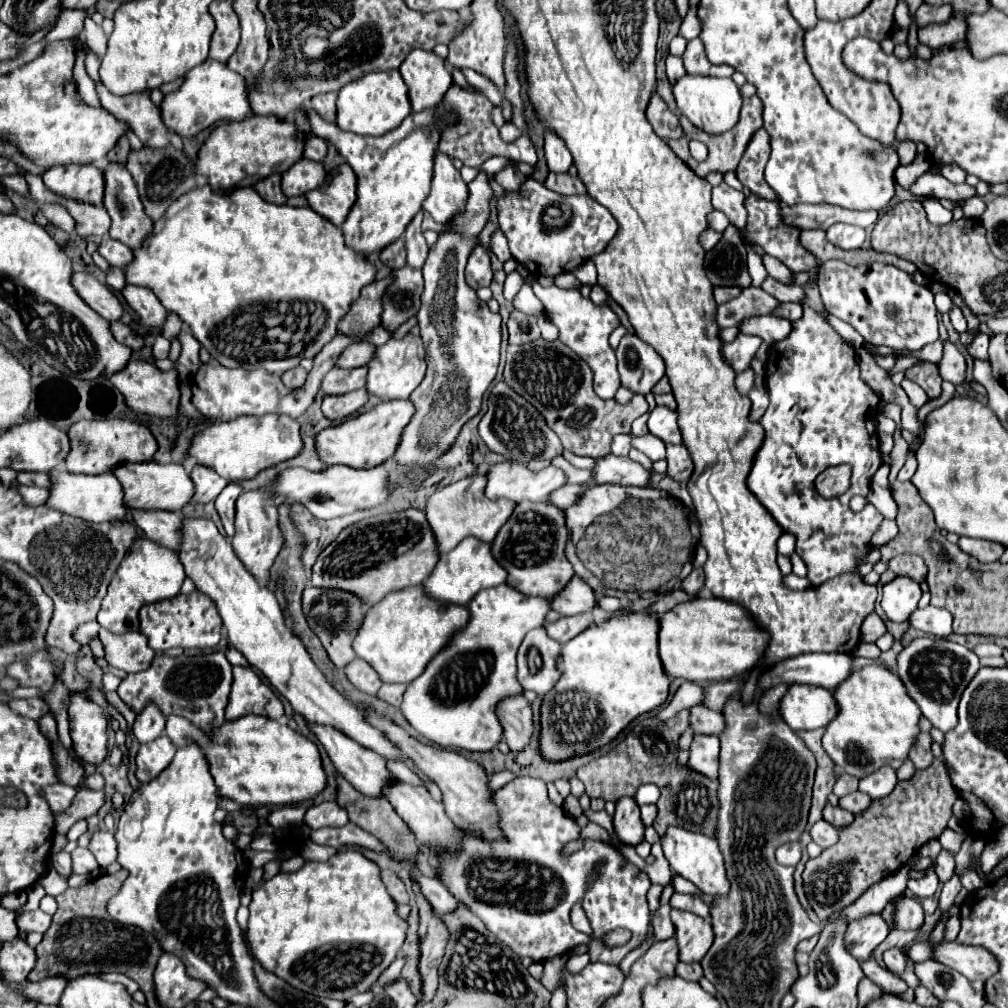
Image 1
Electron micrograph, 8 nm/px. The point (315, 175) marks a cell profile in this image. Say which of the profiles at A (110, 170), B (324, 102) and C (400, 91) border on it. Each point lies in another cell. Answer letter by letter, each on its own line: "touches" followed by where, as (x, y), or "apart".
A: apart
B: apart
C: apart

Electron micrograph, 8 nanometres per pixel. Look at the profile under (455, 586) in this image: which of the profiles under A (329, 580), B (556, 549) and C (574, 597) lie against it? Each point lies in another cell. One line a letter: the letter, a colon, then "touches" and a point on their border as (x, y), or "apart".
A: touches (433, 569)
B: touches (499, 562)
C: apart

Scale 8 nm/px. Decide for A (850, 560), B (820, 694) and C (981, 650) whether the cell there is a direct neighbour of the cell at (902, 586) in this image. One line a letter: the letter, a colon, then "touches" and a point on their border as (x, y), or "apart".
A: apart
B: apart
C: apart

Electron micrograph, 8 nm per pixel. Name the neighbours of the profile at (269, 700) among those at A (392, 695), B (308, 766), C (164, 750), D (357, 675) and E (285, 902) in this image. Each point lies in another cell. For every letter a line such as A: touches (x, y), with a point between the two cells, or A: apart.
A: apart
B: touches (256, 714)
C: apart
D: apart
E: apart

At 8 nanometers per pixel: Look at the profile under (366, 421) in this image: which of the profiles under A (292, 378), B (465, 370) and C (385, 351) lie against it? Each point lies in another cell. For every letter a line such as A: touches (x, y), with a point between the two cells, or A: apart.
A: apart
B: touches (405, 426)
C: touches (395, 399)

